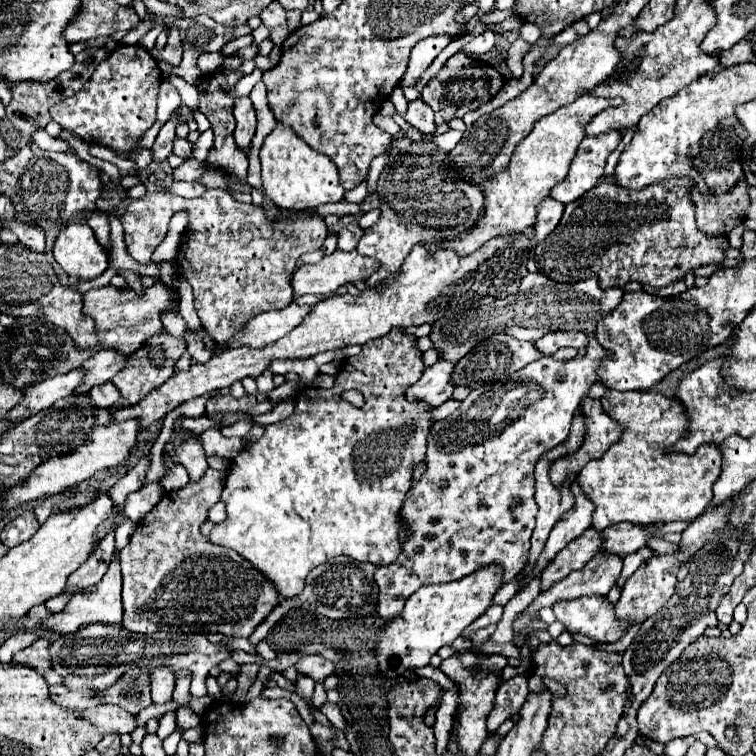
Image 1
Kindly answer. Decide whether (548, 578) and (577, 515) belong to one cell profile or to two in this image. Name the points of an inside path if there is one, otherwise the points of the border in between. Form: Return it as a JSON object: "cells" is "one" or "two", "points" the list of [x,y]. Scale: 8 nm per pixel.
{"cells":"two","points":[[542,573],[545,567],[560,553],[560,550],[563,550],[574,538],[580,537],[584,530],[587,530],[592,525]]}

